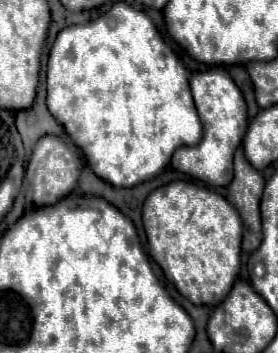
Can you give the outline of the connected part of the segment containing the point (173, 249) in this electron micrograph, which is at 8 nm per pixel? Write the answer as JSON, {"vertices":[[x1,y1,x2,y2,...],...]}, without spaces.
{"vertices":[[176,180,146,198,142,220,150,256,184,298,196,306,216,306,228,296,240,272,242,220,226,198,196,184]]}

